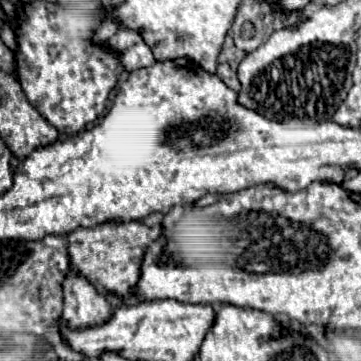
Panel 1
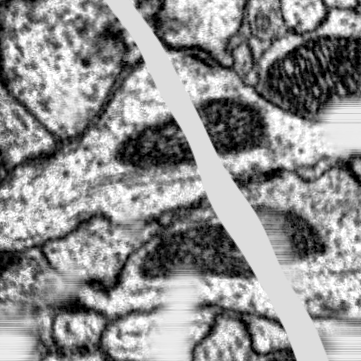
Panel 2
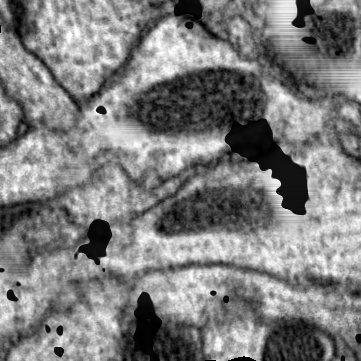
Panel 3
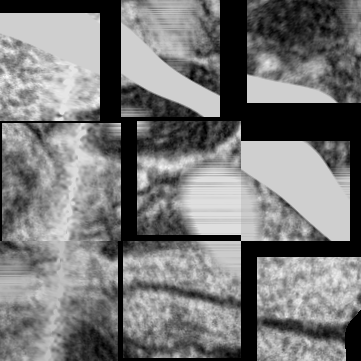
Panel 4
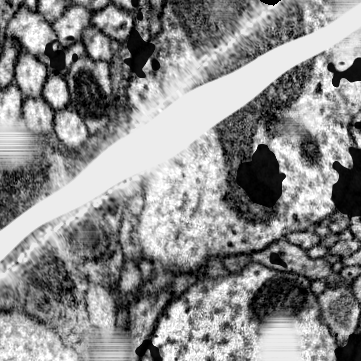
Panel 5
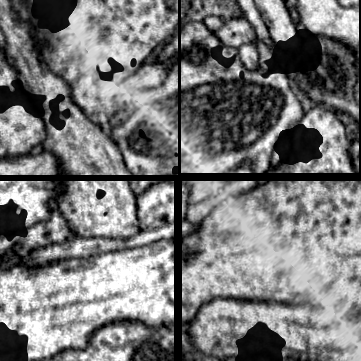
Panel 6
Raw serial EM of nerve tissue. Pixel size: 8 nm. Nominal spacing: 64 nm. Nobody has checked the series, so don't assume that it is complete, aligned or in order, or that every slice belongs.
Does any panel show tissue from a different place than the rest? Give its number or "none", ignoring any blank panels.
5

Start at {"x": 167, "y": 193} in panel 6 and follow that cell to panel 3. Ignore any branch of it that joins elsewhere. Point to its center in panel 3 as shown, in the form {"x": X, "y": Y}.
{"x": 150, "y": 182}

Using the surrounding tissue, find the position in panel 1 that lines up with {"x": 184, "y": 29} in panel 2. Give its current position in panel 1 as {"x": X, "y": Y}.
{"x": 173, "y": 35}

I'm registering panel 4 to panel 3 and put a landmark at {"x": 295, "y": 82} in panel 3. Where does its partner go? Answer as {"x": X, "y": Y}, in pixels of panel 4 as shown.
{"x": 285, "y": 45}

